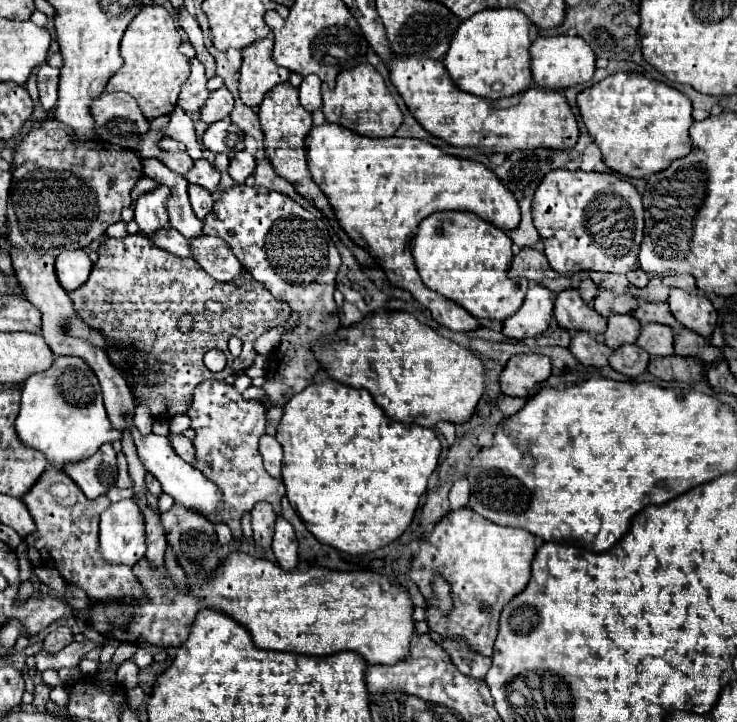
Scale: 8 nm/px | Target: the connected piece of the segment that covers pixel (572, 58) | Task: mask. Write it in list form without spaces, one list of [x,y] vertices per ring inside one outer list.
[[[556,35],[556,37],[538,37],[530,45],[530,71],[536,87],[540,89],[568,89],[578,83],[586,83],[592,79],[596,65],[596,57],[588,43],[582,37],[568,37],[568,35]]]

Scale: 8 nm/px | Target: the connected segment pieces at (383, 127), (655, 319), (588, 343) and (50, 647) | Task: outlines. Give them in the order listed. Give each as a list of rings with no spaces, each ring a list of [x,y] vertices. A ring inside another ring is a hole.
[[[360,63],[358,67],[340,73],[336,77],[334,89],[330,89],[324,83],[322,97],[324,97],[322,111],[326,115],[326,121],[342,125],[364,137],[392,137],[402,123],[402,111],[398,109],[394,97],[390,95],[382,75],[370,63]]]
[[[640,301],[638,309],[632,311],[632,315],[642,323],[642,325],[648,325],[648,323],[662,323],[662,325],[668,325],[672,329],[678,329],[678,321],[674,319],[674,315],[670,313],[668,309],[668,303],[646,303],[646,301]]]
[[[578,331],[574,335],[570,351],[582,365],[592,365],[592,367],[608,365],[608,357],[612,355],[612,349],[608,349],[604,343],[598,343],[590,333],[584,331]]]
[[[58,627],[56,631],[52,631],[48,637],[46,637],[46,641],[44,641],[44,651],[46,653],[58,653],[58,651],[62,651],[66,645],[70,645],[72,643],[72,639],[74,639],[74,635],[72,635],[72,631],[68,629],[68,627]]]

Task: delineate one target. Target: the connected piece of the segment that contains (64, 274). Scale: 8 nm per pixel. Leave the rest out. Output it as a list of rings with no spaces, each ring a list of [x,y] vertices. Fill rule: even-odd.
[[[62,251],[56,259],[56,273],[60,279],[60,285],[68,291],[78,289],[88,281],[88,275],[92,271],[92,261],[86,255],[86,251]]]

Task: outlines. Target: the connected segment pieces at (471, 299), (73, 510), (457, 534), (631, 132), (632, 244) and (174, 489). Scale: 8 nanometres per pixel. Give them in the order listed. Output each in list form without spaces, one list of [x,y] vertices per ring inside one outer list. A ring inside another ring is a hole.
[[[444,211],[444,213],[432,213],[418,225],[418,233],[412,239],[412,255],[418,267],[418,273],[424,281],[424,285],[450,301],[458,303],[466,311],[470,311],[476,319],[498,319],[504,321],[506,317],[514,315],[526,295],[528,281],[526,279],[508,279],[508,267],[512,263],[512,239],[498,227],[492,227],[492,223],[486,223],[474,213],[464,211]]]
[[[48,467],[40,477],[40,483],[36,483],[36,489],[28,491],[22,501],[36,523],[36,531],[26,537],[26,543],[40,551],[44,565],[56,569],[68,583],[84,589],[92,601],[122,599],[126,595],[134,595],[136,599],[140,597],[142,587],[132,575],[132,569],[128,565],[112,565],[100,555],[98,517],[110,507],[106,495],[88,499],[64,471]]]
[[[468,507],[446,513],[434,525],[434,529],[424,535],[410,567],[410,579],[418,585],[428,603],[428,627],[440,633],[444,639],[466,641],[478,655],[492,657],[500,613],[504,605],[528,585],[534,553],[536,537],[524,529],[488,523],[488,519],[482,519]],[[436,575],[440,575],[450,585],[452,611],[448,615],[440,615],[440,609],[432,599],[432,579]]]
[[[614,73],[578,95],[582,121],[602,151],[608,169],[632,179],[648,177],[664,171],[672,161],[692,151],[688,135],[692,119],[692,103],[678,89],[666,83],[646,79],[640,73]]]
[[[566,169],[550,171],[534,193],[532,217],[544,241],[544,255],[550,267],[562,275],[576,271],[628,273],[638,269],[638,251],[644,237],[644,207],[634,185],[618,179],[614,173],[586,173]]]
[[[132,423],[132,439],[134,439],[134,443],[136,443],[138,459],[142,461],[142,465],[146,467],[146,471],[152,473],[152,475],[162,483],[162,491],[168,493],[174,501],[178,501],[178,503],[182,503],[186,509],[198,511],[200,515],[206,515],[206,517],[212,515],[212,513],[216,513],[216,511],[222,507],[222,503],[220,503],[220,501],[222,501],[222,499],[220,499],[220,491],[216,491],[218,487],[216,487],[212,481],[208,481],[208,479],[206,479],[198,469],[194,469],[190,463],[182,461],[182,459],[174,453],[174,449],[172,449],[168,437],[160,437],[160,435],[154,435],[154,433],[142,435],[142,433],[136,429],[136,425]]]

